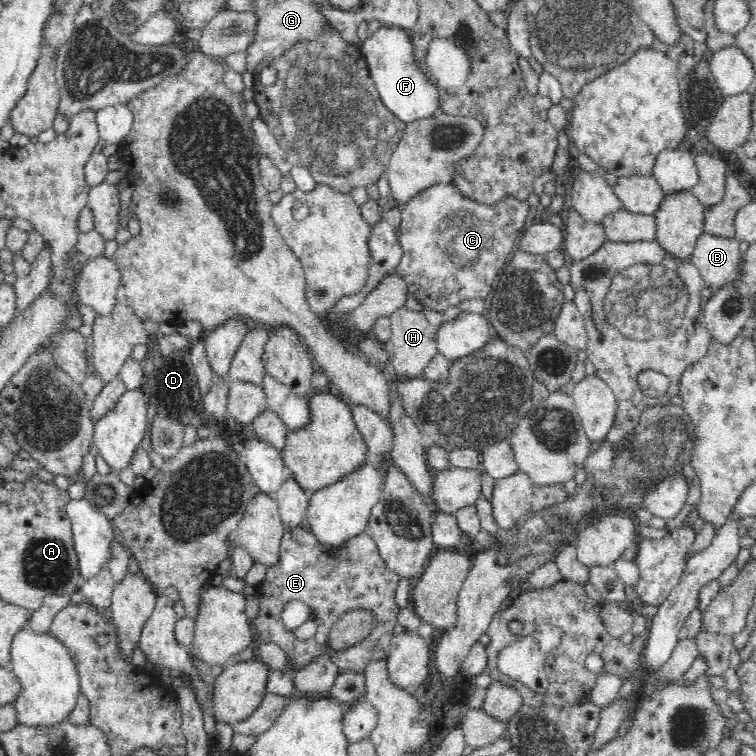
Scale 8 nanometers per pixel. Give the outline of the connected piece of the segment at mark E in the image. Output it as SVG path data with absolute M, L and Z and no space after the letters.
M303 523L294 529L286 529L285 534L282 534L278 564L267 568L266 579L256 588L260 612L252 621L252 626L262 642L268 640L277 643L278 648L285 654L288 667L294 667L293 671L296 671L325 651L323 644L327 639L326 634L338 616L346 614L350 608L372 610L376 614L376 626L372 630L372 635L362 640L361 644L334 652L331 657L339 673L363 672L368 662L385 660L388 656L393 637L392 630L400 610L395 600L399 579L397 573L385 566L378 548L365 531L348 537L342 546L326 546L311 533L310 526Z

